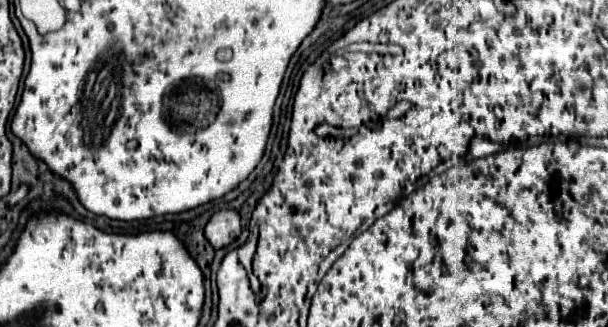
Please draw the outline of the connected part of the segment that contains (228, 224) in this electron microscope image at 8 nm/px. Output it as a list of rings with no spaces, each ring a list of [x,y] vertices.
[[[220,210],[212,214],[212,218],[204,228],[204,234],[208,242],[218,250],[232,244],[240,236],[240,228],[242,226],[240,226],[238,210]]]

